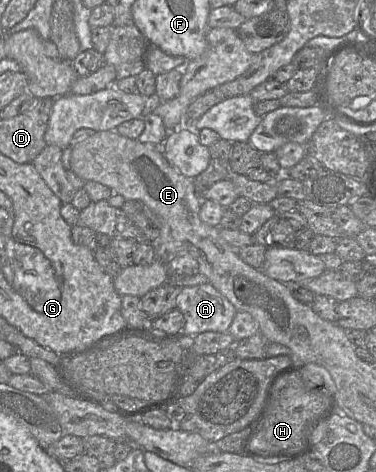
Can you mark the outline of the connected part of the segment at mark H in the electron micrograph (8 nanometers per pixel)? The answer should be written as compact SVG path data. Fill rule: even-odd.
M299 373L282 376L275 383L268 411L256 428L256 433L244 443L244 449L260 455L284 456L299 450L303 445L303 430L308 421L328 406L329 393L304 384Z

